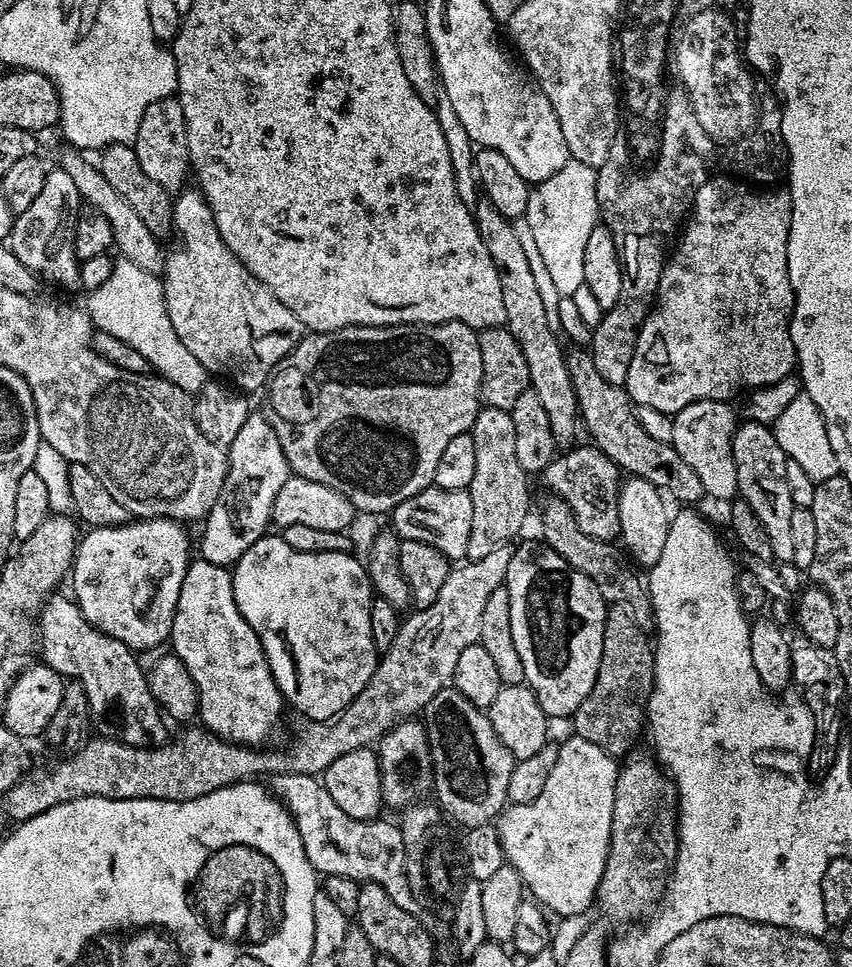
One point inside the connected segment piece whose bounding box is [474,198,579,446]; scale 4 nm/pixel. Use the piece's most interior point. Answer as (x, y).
(546, 361)

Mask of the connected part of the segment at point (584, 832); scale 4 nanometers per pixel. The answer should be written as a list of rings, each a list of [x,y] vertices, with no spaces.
[[[575,734],[569,736],[569,740],[558,747],[558,762],[554,762],[554,770],[550,770],[550,778],[546,778],[542,794],[538,794],[534,802],[505,807],[494,824],[504,859],[522,878],[531,899],[549,913],[557,912],[560,918],[584,916],[587,908],[593,907],[608,857],[618,771],[617,757],[602,750],[602,746],[594,746],[594,742],[586,742],[586,738]]]

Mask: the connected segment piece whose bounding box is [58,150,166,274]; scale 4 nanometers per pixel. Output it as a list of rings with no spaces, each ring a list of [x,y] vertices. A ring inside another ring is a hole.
[[[71,151],[61,154],[58,166],[63,172],[70,174],[70,179],[74,181],[74,187],[78,189],[81,201],[87,207],[95,208],[102,214],[102,218],[106,218],[106,222],[110,222],[110,230],[114,230],[112,242],[115,251],[117,253],[120,251],[119,255],[123,259],[134,262],[134,266],[142,266],[142,270],[157,274],[163,273],[166,252],[165,249],[160,249],[161,241],[152,233],[150,226],[146,226],[146,222],[142,222],[142,218],[138,218],[138,213],[128,205],[126,198],[122,198],[122,194],[118,194],[118,190],[114,190],[114,186],[110,186],[110,182],[106,182],[99,167],[93,161],[91,164],[84,157],[87,155],[83,151]]]

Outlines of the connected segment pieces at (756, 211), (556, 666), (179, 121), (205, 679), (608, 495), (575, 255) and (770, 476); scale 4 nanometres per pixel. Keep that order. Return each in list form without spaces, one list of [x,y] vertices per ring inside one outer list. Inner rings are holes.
[[[720,174],[715,178],[709,178],[706,183],[696,189],[696,199],[693,200],[690,209],[690,223],[683,229],[682,235],[679,237],[680,245],[675,245],[674,255],[664,265],[660,288],[656,292],[656,303],[638,334],[638,346],[634,346],[634,359],[630,361],[626,391],[639,407],[675,414],[699,400],[728,402],[733,399],[731,396],[735,392],[742,391],[741,393],[743,393],[745,390],[764,388],[768,384],[793,375],[794,369],[797,367],[796,351],[788,325],[792,320],[792,287],[788,277],[788,239],[790,238],[792,196],[787,190],[772,192],[776,190],[761,190],[756,186],[747,188],[744,184],[747,183]]]
[[[543,542],[524,544],[513,551],[506,587],[510,594],[510,630],[514,634],[514,646],[522,657],[522,670],[528,687],[549,718],[575,717],[578,706],[586,702],[586,694],[594,690],[594,678],[598,678],[598,666],[602,662],[602,634],[609,605],[604,603],[602,594],[598,594],[598,586],[594,586],[586,574],[571,568]]]
[[[170,95],[158,98],[158,102],[150,102],[150,106],[146,106],[146,114],[142,114],[142,120],[138,122],[134,147],[142,171],[153,182],[158,182],[162,190],[176,194],[187,185],[184,183],[190,180],[190,165],[186,142],[186,114],[182,114],[182,102],[179,98]]]
[[[203,558],[193,559],[189,563],[182,590],[178,594],[171,644],[171,651],[186,666],[190,678],[196,683],[199,723],[215,736],[231,740],[234,744],[263,745],[263,740],[268,736],[268,716],[272,720],[280,716],[278,705],[272,704],[268,708],[268,700],[281,699],[280,687],[274,682],[258,634],[254,634],[250,622],[246,622],[238,610],[232,589],[232,572],[225,565],[212,564]]]
[[[585,442],[573,452],[557,455],[542,473],[546,487],[570,506],[578,530],[595,540],[615,541],[620,536],[619,494],[622,483],[620,467],[602,450]]]
[[[569,159],[562,170],[529,189],[524,219],[533,231],[554,286],[563,296],[572,296],[584,284],[586,243],[590,231],[600,222],[600,211],[601,206],[597,202],[597,169],[574,159]]]
[[[745,419],[732,439],[732,453],[734,466],[738,470],[736,490],[739,499],[750,502],[750,510],[758,514],[770,538],[773,557],[780,562],[791,562],[794,558],[794,529],[790,526],[790,514],[794,505],[790,498],[790,486],[786,482],[786,462],[789,459],[782,446],[778,446],[775,431],[757,420]]]

